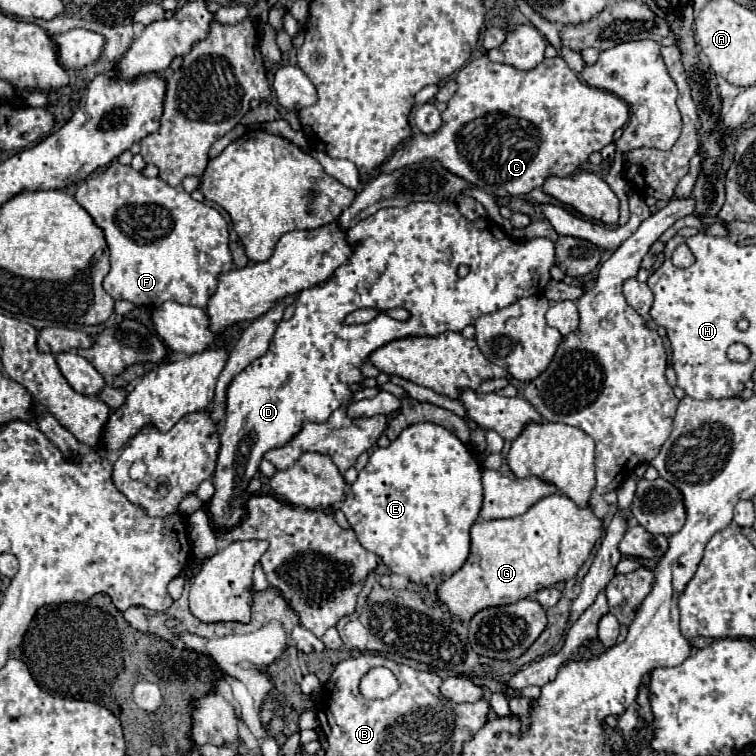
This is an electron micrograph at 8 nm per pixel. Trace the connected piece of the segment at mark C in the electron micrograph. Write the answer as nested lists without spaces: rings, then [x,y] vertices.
[[[557,55],[545,59],[531,71],[519,71],[511,65],[493,63],[489,57],[473,59],[457,73],[457,93],[443,111],[443,125],[429,135],[415,135],[407,139],[391,159],[387,159],[379,171],[393,173],[411,163],[425,159],[437,159],[451,173],[467,179],[491,195],[523,195],[535,187],[543,187],[547,177],[567,177],[591,153],[601,151],[613,141],[613,133],[621,129],[629,119],[629,105],[609,91],[601,91],[583,83],[575,71]]]

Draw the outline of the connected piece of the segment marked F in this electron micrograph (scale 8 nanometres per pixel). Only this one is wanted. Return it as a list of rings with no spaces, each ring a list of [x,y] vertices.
[[[113,161],[103,173],[95,173],[81,181],[75,199],[105,233],[111,251],[111,271],[107,273],[103,287],[115,301],[125,299],[133,305],[151,307],[157,307],[163,301],[177,301],[181,305],[197,305],[205,309],[209,303],[209,291],[213,295],[217,289],[219,275],[233,269],[227,221],[215,207],[191,199],[181,185],[169,187],[159,177],[143,177],[131,165]]]

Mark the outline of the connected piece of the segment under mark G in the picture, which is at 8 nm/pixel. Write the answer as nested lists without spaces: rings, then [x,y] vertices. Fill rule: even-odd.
[[[561,493],[539,499],[519,517],[477,521],[471,527],[471,555],[455,575],[441,583],[437,595],[453,615],[469,621],[485,607],[509,605],[559,581],[573,579],[601,533],[603,521],[595,517],[591,505],[579,507]]]

